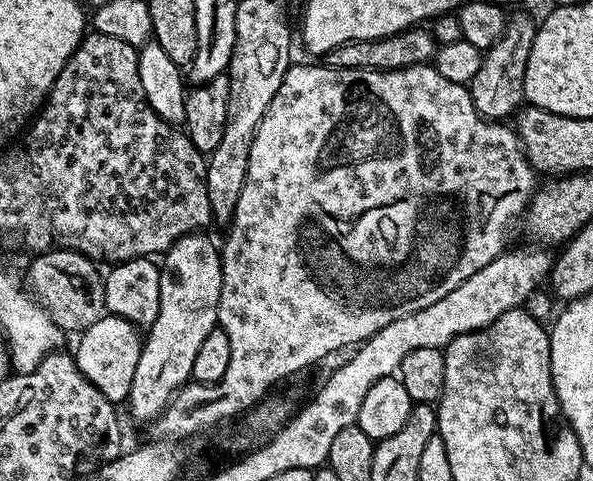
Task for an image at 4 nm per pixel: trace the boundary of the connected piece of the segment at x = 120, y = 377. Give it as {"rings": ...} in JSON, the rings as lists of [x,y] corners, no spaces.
{"rings":[[[106,313],[101,316],[99,321],[95,321],[95,325],[80,332],[78,339],[81,340],[77,343],[75,358],[76,365],[83,373],[83,377],[87,377],[87,381],[91,381],[91,385],[95,385],[95,389],[99,389],[99,393],[103,393],[103,397],[110,399],[113,404],[124,404],[128,400],[131,385],[135,381],[135,369],[139,365],[139,357],[141,356],[142,332],[123,317]]]}

